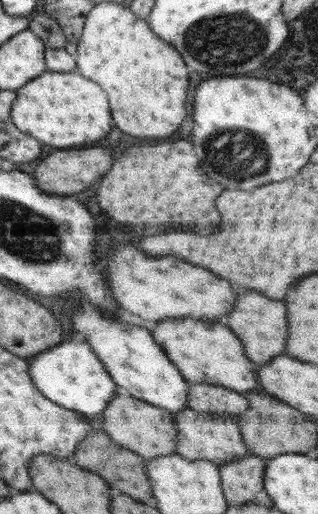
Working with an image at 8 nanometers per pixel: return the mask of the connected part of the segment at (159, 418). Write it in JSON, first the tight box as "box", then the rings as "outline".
{"box":[104,387,177,461],"outline":[[[121,387],[109,402],[104,415],[105,433],[122,448],[139,454],[146,461],[177,452],[177,428],[174,416],[164,408],[134,398]]]}

